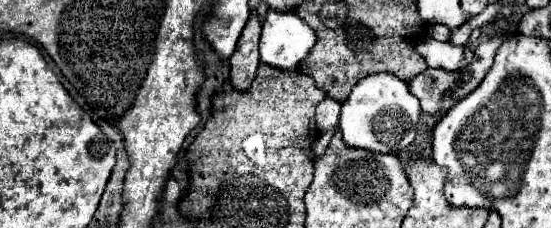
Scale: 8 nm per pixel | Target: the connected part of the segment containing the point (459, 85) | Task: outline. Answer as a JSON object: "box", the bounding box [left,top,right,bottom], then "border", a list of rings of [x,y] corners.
{"box":[408,38,500,114],"border":[[[490,38],[488,42],[480,44],[480,46],[474,50],[474,60],[472,60],[466,68],[456,70],[456,72],[426,68],[422,74],[418,74],[416,78],[412,78],[412,80],[408,82],[408,84],[410,84],[410,92],[420,100],[422,112],[424,112],[424,114],[438,114],[438,112],[440,112],[440,106],[442,106],[442,102],[444,102],[444,98],[446,98],[448,94],[450,94],[452,102],[458,102],[458,100],[466,98],[466,96],[482,82],[482,78],[484,78],[486,72],[490,70],[498,46],[500,46],[500,40],[498,40],[498,38]]]}

